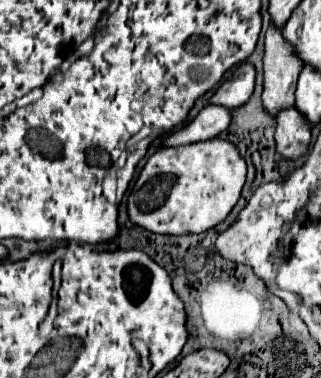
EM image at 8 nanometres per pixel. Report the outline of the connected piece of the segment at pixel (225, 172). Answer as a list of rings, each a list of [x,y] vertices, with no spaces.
[[[211,138],[155,152],[129,194],[129,218],[155,234],[203,234],[221,224],[241,198],[247,164],[225,138]]]

